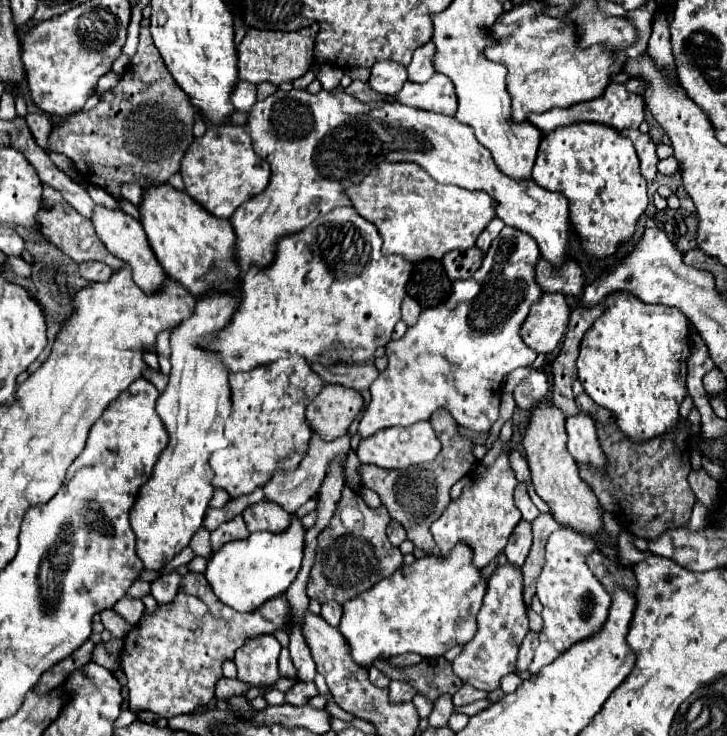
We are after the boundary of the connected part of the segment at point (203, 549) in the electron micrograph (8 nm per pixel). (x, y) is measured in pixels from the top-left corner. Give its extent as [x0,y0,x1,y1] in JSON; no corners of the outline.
[189,527,212,557]

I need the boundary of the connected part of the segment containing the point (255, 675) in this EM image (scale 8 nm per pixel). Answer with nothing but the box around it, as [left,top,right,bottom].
[234,635,282,685]

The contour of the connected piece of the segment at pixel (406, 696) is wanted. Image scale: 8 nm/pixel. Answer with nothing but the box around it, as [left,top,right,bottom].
[388,681,416,703]

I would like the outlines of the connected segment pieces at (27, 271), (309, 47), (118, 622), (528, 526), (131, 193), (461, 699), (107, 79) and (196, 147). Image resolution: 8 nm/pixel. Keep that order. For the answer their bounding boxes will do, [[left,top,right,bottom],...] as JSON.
[[6,257,31,277],[238,23,318,85],[100,609,132,637],[504,521,532,567],[120,183,142,205],[454,685,488,707],[98,71,120,93],[180,123,270,219]]

